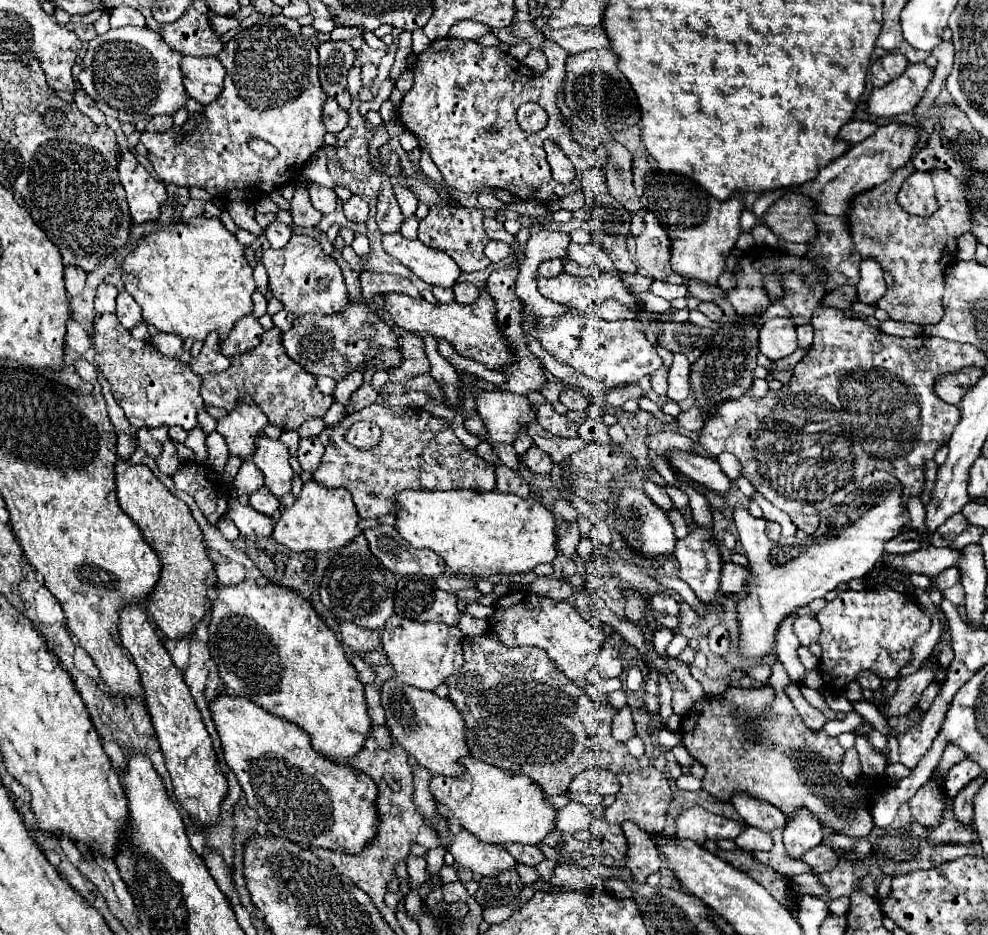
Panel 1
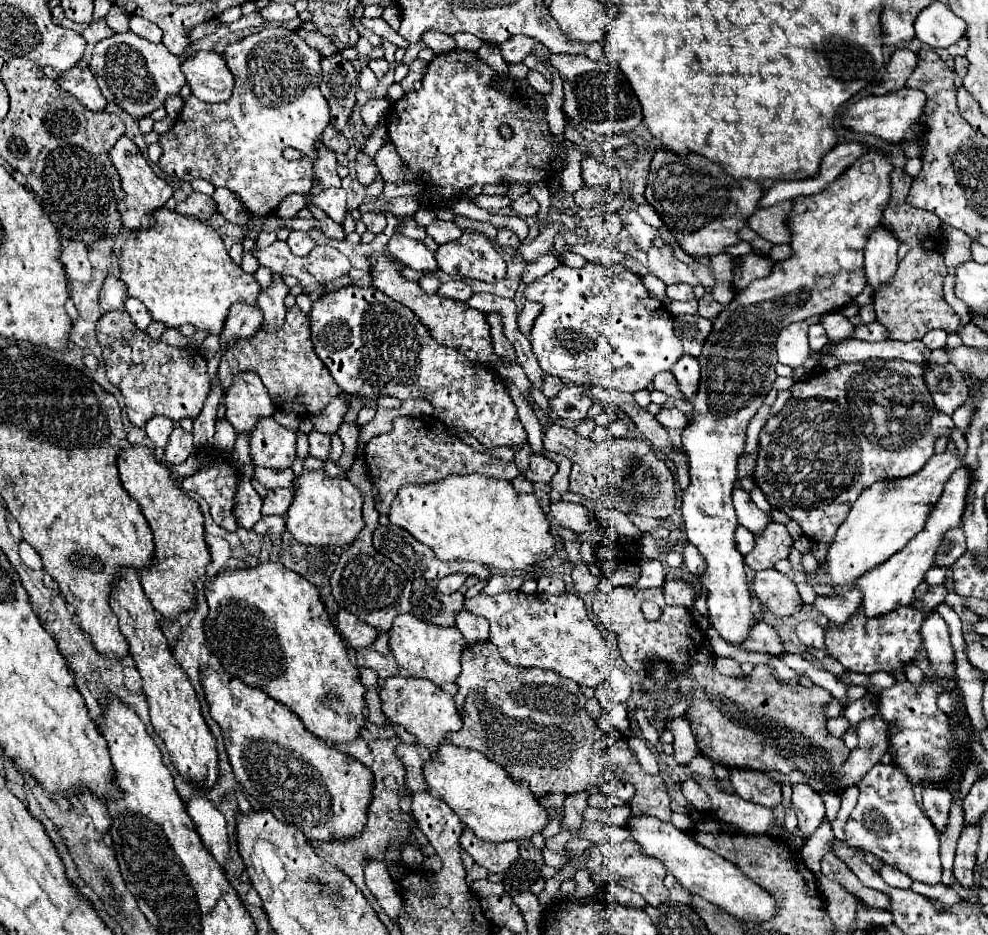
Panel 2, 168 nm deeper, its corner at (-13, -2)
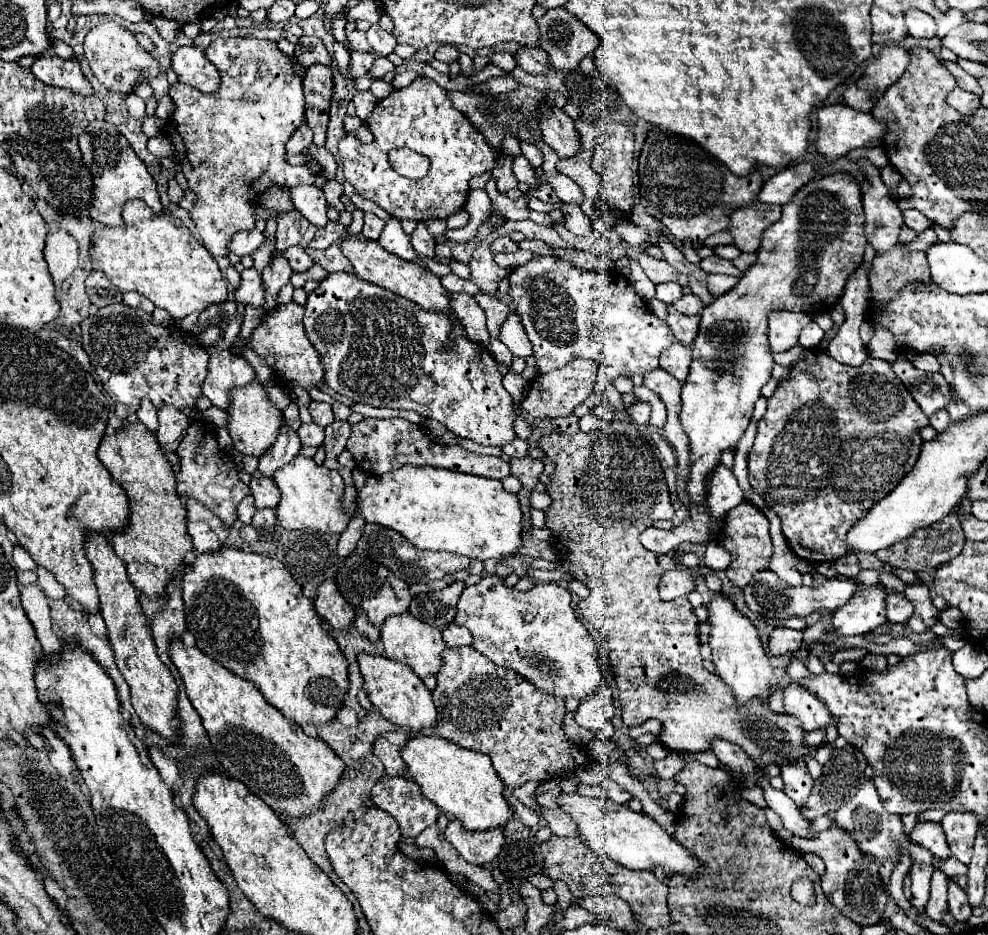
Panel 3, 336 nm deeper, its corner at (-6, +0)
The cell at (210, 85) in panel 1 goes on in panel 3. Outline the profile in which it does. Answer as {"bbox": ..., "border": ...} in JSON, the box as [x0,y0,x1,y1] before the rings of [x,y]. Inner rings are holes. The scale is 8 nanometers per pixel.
{"bbox":[171,45,219,93],"border":[[[197,45],[179,47],[171,57],[171,67],[179,81],[203,93],[211,93],[219,87],[219,71],[211,65],[211,61],[207,61],[205,53]]]}

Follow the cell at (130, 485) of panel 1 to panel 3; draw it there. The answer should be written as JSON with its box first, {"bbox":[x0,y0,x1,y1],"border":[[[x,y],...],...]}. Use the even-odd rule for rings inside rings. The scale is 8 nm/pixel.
{"bbox":[97,421,193,597],"border":[[[141,421],[127,423],[113,435],[103,435],[97,457],[125,489],[131,511],[125,529],[111,533],[111,545],[127,563],[131,583],[141,593],[159,597],[165,593],[173,571],[183,563],[185,555],[193,551],[191,537],[187,533],[187,509],[181,505],[175,491],[175,473],[163,455],[155,433],[151,433]]]}

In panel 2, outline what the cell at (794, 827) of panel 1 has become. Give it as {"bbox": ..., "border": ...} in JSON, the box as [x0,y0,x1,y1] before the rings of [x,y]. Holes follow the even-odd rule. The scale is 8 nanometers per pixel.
{"bbox":[792,783,824,837],"border":[[[800,783],[794,787],[792,805],[798,815],[798,829],[804,833],[804,837],[812,837],[818,825],[824,821],[822,797],[816,791],[810,791],[810,787],[806,787],[804,783]]]}

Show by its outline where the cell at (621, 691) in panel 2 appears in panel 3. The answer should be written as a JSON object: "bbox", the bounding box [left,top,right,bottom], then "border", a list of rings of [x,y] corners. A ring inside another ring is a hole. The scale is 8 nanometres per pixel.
{"bbox":[575,687,613,731],"border":[[[601,687],[579,705],[575,721],[579,721],[579,725],[589,731],[597,731],[613,719],[613,711],[613,691],[609,687]]]}

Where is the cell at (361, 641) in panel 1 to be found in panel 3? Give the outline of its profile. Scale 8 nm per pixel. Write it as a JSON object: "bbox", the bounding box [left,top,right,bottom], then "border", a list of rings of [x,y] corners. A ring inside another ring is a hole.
{"bbox":[315,579,355,629],"border":[[[327,579],[317,587],[317,601],[315,603],[315,611],[329,621],[333,627],[337,629],[345,629],[353,623],[355,619],[355,611],[353,607],[343,599],[343,595],[337,589],[335,579]]]}

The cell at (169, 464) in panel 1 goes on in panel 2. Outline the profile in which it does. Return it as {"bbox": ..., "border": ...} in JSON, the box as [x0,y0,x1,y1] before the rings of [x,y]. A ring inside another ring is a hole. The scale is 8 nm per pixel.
{"bbox":[164,425,194,465],"border":[[[180,425],[174,427],[172,435],[170,435],[170,441],[164,449],[166,453],[166,459],[170,465],[180,465],[186,461],[186,457],[194,451],[192,447],[192,433],[186,433]]]}

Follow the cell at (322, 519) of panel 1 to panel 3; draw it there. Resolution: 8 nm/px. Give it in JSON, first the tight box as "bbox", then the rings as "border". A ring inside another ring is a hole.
{"bbox":[273,455,349,535],"border":[[[297,455],[295,461],[273,473],[273,481],[281,491],[281,501],[275,509],[281,527],[285,529],[313,529],[327,535],[341,535],[349,523],[341,507],[343,479],[339,471],[331,471],[325,465],[317,465],[311,457]]]}

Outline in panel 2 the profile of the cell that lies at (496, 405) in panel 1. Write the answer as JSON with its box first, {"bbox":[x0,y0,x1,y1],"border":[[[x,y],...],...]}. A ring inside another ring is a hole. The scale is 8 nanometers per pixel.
{"bbox":[308,285,526,447],"border":[[[352,285],[342,287],[338,291],[330,291],[326,299],[318,299],[318,303],[312,305],[308,317],[314,351],[344,393],[366,395],[370,399],[376,399],[380,395],[394,395],[402,401],[424,397],[434,405],[434,415],[440,417],[440,421],[444,421],[448,427],[464,427],[484,447],[512,447],[526,443],[526,431],[518,419],[518,409],[508,393],[508,387],[494,373],[494,367],[488,369],[488,365],[472,363],[456,349],[438,345],[430,337],[426,327],[416,319],[416,315],[412,315],[412,311],[382,295],[378,289]]]}

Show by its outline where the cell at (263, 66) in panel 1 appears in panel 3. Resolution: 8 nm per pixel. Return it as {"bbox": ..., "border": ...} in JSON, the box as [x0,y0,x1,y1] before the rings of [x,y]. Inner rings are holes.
{"bbox":[161,39,315,257],"border":[[[215,39],[207,49],[207,59],[221,73],[221,85],[215,93],[201,93],[190,85],[177,82],[171,85],[169,97],[175,101],[177,109],[167,119],[165,131],[171,137],[177,155],[175,159],[161,159],[161,165],[167,171],[183,171],[189,189],[197,195],[195,207],[189,209],[205,249],[213,257],[227,255],[227,237],[239,229],[253,229],[253,203],[257,197],[273,187],[295,187],[295,185],[313,185],[315,177],[307,167],[293,167],[285,163],[285,143],[293,131],[305,121],[305,101],[303,101],[303,83],[293,73],[291,61],[277,49],[277,43],[261,39]]]}

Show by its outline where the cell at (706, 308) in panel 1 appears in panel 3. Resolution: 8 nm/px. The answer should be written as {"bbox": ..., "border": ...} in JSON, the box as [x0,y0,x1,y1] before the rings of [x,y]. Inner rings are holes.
{"bbox":[673,295,703,315],"border":[[[695,295],[681,297],[677,303],[673,303],[673,307],[683,315],[699,315],[703,311],[703,303],[699,303],[699,299]]]}

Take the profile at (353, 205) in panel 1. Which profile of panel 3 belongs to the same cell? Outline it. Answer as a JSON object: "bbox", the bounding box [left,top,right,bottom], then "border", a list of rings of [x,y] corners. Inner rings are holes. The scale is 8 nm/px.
{"bbox":[361,213,385,241],"border":[[[365,213],[365,223],[363,223],[361,235],[365,235],[365,237],[371,239],[371,241],[377,241],[379,235],[381,235],[381,231],[383,231],[383,227],[385,227],[385,221],[381,221],[381,219],[379,219],[377,215],[373,215],[373,213]]]}

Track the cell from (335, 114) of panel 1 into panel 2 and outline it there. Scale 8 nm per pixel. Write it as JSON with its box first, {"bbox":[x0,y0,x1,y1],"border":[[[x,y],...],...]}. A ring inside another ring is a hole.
{"bbox":[322,125,348,153],"border":[[[328,125],[326,129],[324,129],[324,135],[322,135],[322,141],[324,141],[324,145],[326,147],[330,147],[332,151],[336,151],[336,153],[346,153],[348,151],[348,139],[340,133],[340,131],[336,131],[334,129],[334,125]]]}

